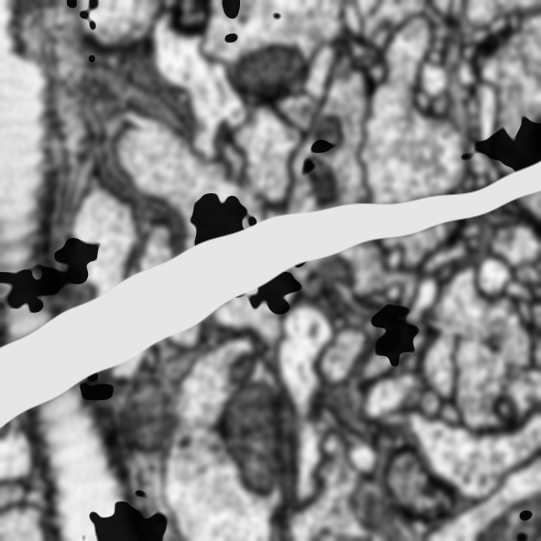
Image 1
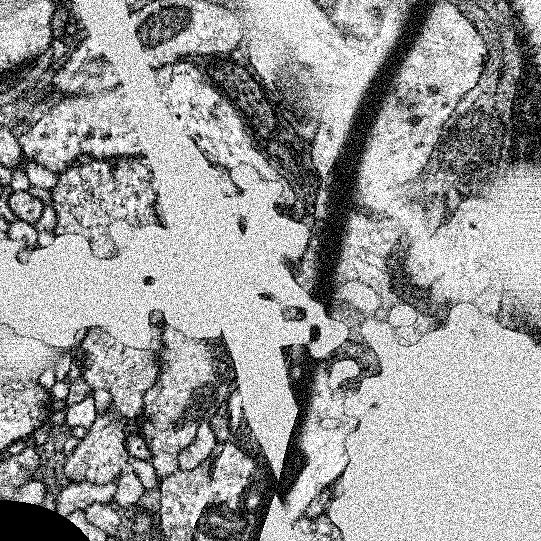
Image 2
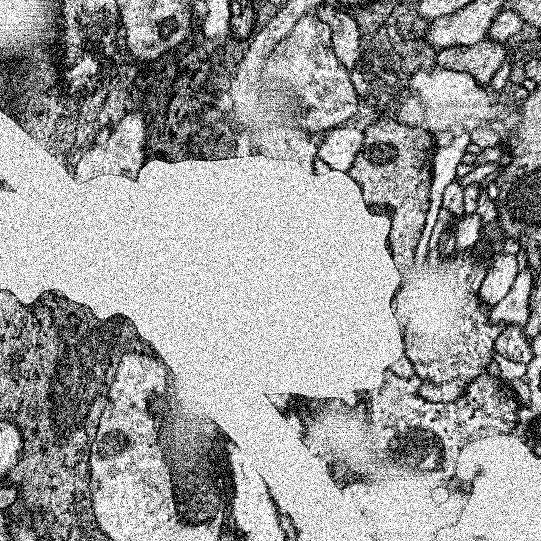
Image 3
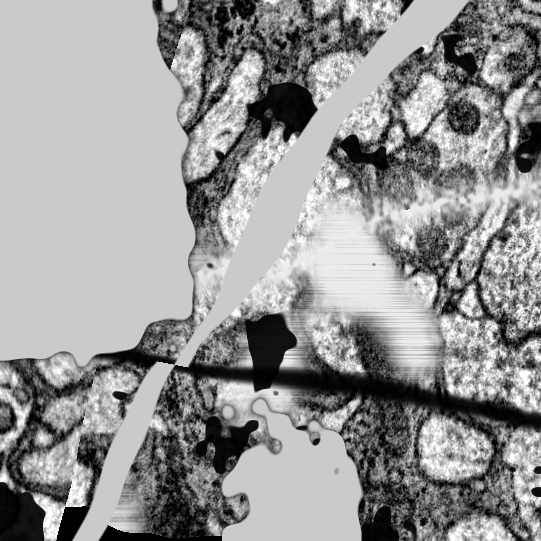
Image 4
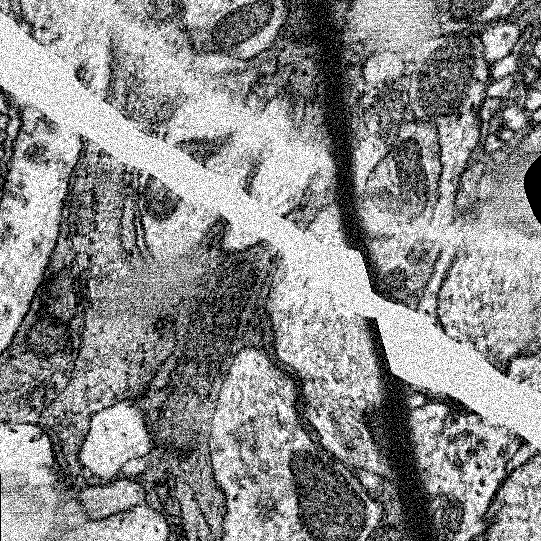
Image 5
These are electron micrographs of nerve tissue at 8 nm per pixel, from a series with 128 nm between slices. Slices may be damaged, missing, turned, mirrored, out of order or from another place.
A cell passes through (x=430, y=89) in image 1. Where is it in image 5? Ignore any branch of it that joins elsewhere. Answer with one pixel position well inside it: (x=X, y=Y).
(x=514, y=119)

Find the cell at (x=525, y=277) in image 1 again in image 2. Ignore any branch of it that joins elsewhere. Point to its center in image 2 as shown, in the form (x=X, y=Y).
(x=23, y=233)

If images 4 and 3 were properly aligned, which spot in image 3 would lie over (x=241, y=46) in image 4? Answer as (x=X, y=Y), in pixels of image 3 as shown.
(x=186, y=110)

